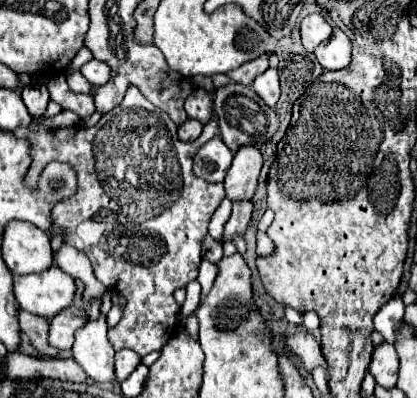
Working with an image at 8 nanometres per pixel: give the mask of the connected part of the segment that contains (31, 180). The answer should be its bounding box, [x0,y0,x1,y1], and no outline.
[27,88,225,356]

